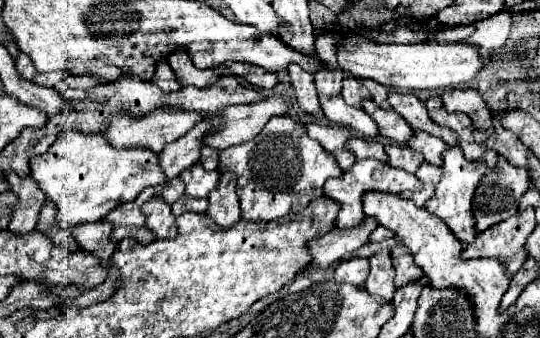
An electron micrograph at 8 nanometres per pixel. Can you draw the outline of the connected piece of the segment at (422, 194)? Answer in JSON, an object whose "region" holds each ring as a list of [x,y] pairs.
{"region":[[[422,163],[422,167],[416,171],[416,175],[420,177],[422,189],[420,191],[402,193],[402,197],[412,199],[414,205],[418,205],[418,207],[424,207],[424,203],[434,197],[434,189],[436,189],[436,185],[438,185],[438,181],[442,177],[442,169],[440,167],[434,167],[430,163]]]}

